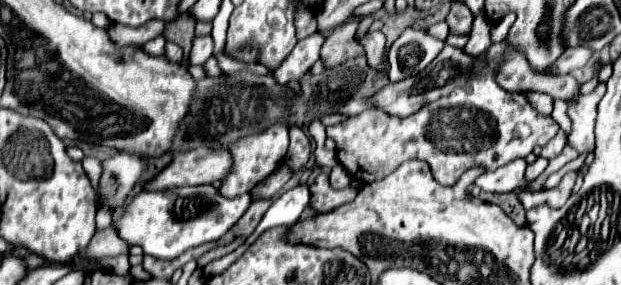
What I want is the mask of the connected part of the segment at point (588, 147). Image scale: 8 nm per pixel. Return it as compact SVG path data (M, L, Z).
M599 82L590 94L578 94L574 100L568 102L568 116L572 120L568 146L572 146L578 154L594 152L594 120L605 92L605 83Z

